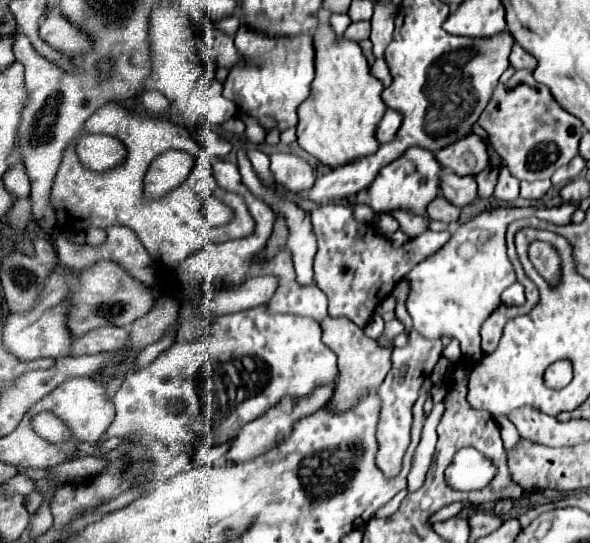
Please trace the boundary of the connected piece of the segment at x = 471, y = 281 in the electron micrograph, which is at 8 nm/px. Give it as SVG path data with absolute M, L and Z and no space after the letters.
M564 203L552 209L494 207L460 225L438 253L430 255L406 275L406 281L410 285L406 309L414 319L414 329L428 339L456 339L462 347L462 353L466 353L466 361L470 365L480 363L480 359L484 357L480 349L480 327L484 319L500 305L502 291L516 283L516 273L506 255L506 227L516 219L532 215L556 225L568 225L574 211L574 203Z

